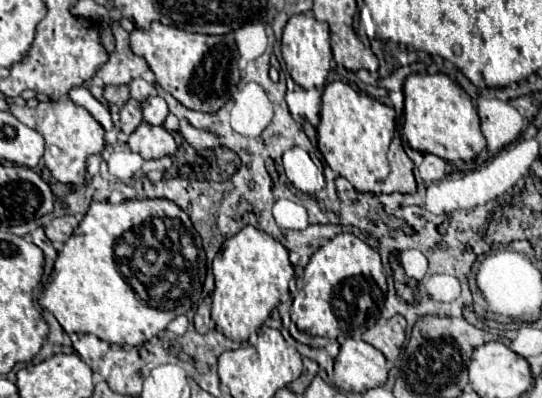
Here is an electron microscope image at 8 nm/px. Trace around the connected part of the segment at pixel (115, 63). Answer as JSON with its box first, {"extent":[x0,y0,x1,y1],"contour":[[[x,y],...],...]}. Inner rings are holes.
{"extent":[96,24,134,86],"contour":[[[114,24],[112,30],[114,30],[114,38],[116,38],[116,50],[110,54],[110,60],[104,66],[100,66],[100,70],[96,74],[100,76],[100,80],[104,84],[120,86],[120,84],[128,84],[132,80],[128,60],[134,54],[130,50],[130,40],[128,40],[130,34],[120,24]]]}

